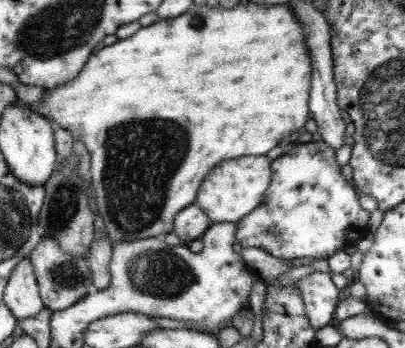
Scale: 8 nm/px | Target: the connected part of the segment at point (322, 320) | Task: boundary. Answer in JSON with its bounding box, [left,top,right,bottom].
[293,272,339,330]

